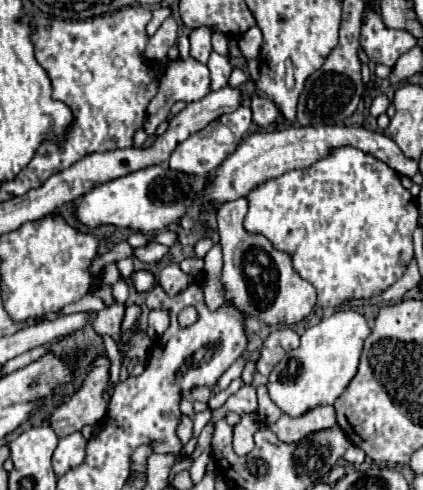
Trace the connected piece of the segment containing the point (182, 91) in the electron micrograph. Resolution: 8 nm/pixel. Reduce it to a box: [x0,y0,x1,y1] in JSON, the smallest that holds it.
[144,33,210,135]

